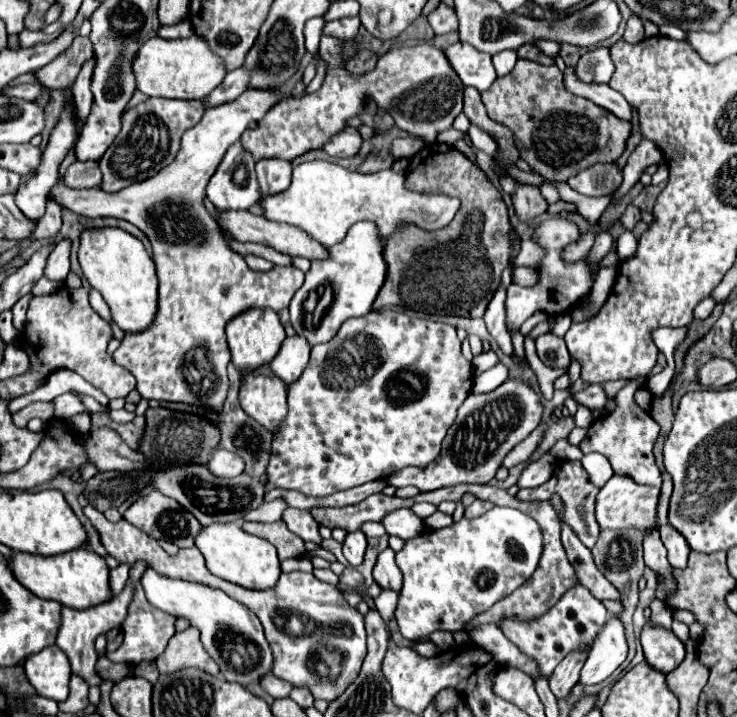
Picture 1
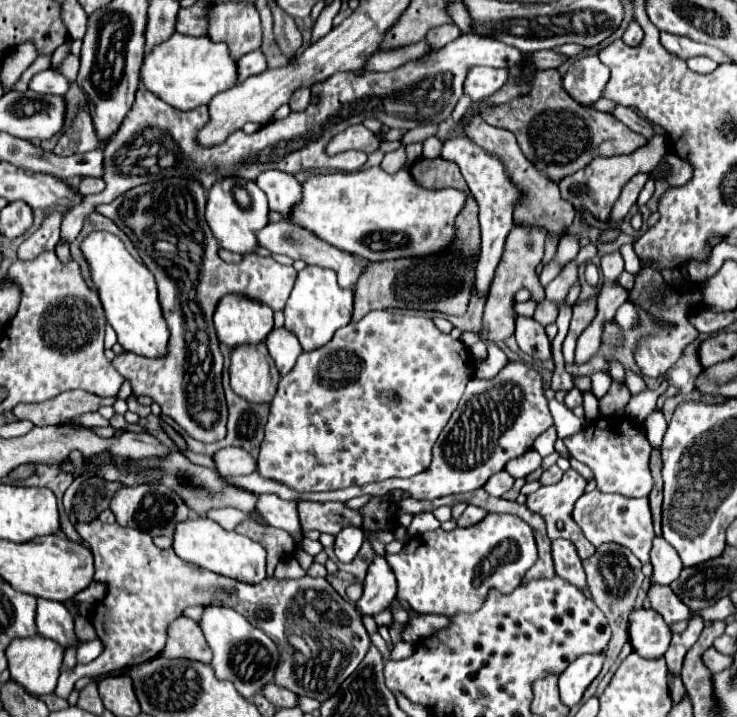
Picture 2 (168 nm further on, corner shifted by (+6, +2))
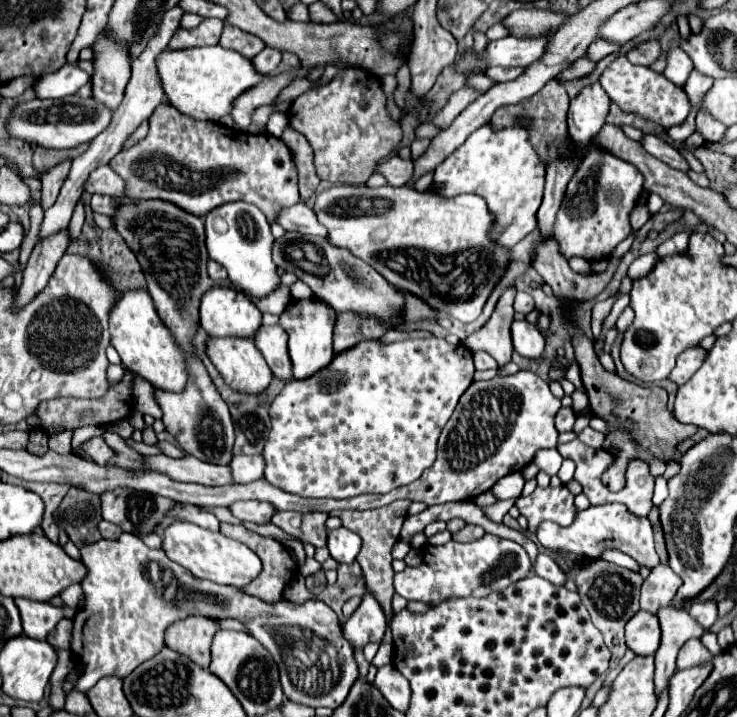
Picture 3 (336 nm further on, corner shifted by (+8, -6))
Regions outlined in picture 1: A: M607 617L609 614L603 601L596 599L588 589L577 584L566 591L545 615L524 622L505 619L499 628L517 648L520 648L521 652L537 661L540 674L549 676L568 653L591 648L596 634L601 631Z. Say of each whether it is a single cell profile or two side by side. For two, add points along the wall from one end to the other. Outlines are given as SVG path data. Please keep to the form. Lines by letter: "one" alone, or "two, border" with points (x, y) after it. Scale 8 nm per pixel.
A: one

